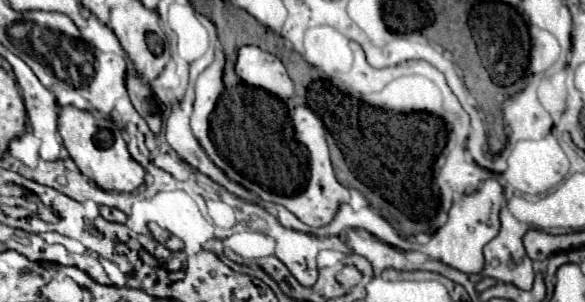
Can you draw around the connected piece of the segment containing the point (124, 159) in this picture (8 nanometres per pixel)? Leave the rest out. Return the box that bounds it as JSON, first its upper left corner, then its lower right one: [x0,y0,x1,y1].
[58,106,144,192]

